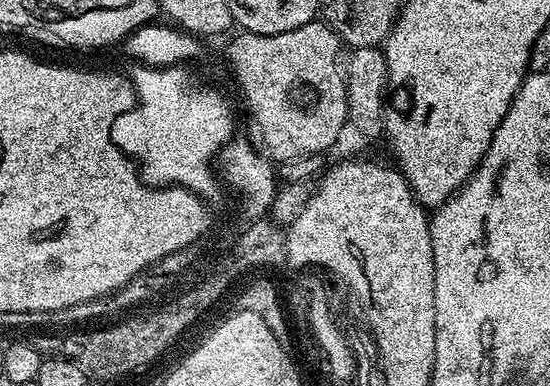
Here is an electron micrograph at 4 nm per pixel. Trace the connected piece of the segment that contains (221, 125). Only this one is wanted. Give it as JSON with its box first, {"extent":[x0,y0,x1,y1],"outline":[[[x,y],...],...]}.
{"extent":[110,62,230,204],"outline":[[[137,62],[131,63],[130,66],[128,77],[133,84],[135,105],[113,121],[110,139],[122,153],[137,164],[142,181],[150,186],[180,186],[192,191],[208,204],[220,202],[224,195],[216,190],[210,178],[208,158],[216,142],[222,142],[230,130],[230,116],[224,102],[214,92],[198,86],[190,78],[189,67],[177,65],[157,68]]]}

